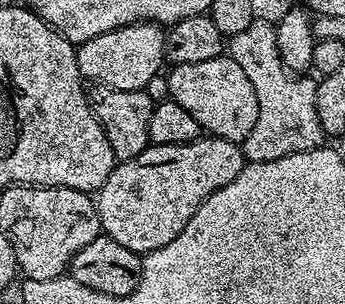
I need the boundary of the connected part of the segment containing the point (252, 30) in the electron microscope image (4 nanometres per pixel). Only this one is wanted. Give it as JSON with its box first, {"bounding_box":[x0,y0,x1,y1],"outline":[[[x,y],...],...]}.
{"bounding_box":[226,16,324,163],"outline":[[[262,16],[255,17],[252,25],[243,33],[229,37],[226,52],[236,62],[236,66],[248,74],[252,90],[256,90],[256,126],[252,126],[252,134],[248,134],[248,138],[240,141],[242,154],[249,163],[272,162],[288,154],[323,147],[324,133],[316,114],[318,86],[315,77],[289,72],[284,62],[280,62],[275,25],[272,22],[270,24]]]}

